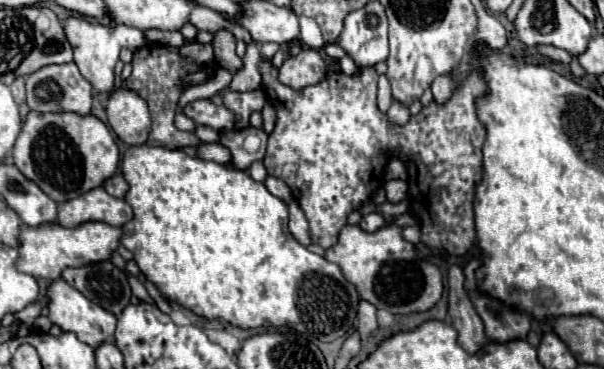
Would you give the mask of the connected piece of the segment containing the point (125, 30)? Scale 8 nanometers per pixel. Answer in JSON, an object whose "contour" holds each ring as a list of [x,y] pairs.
{"contour":[[[69,16],[63,28],[65,28],[67,40],[73,46],[75,64],[79,66],[81,74],[93,84],[97,92],[107,92],[107,94],[113,90],[113,68],[115,68],[115,62],[119,60],[119,50],[132,47],[132,51],[135,52],[147,44],[143,30],[135,30],[131,26],[109,26],[109,24],[97,24],[77,16]]]}

